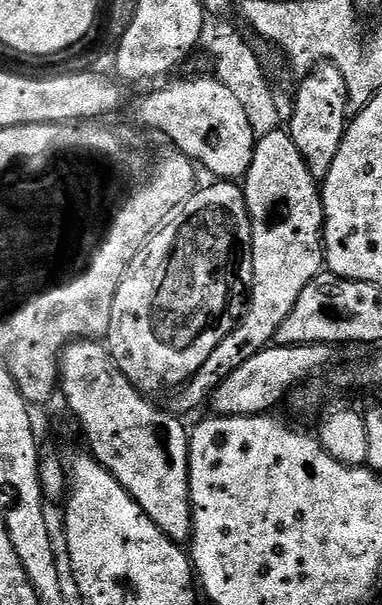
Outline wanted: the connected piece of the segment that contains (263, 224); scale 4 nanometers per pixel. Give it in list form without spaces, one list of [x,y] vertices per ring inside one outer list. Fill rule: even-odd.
[[[287,130],[259,136],[254,149],[254,161],[244,174],[242,190],[248,215],[252,218],[252,289],[244,318],[206,357],[206,365],[171,396],[167,410],[177,417],[207,404],[216,390],[234,373],[234,369],[250,361],[254,353],[273,346],[282,321],[294,313],[302,289],[325,270],[324,261],[324,200],[322,187],[310,173],[298,145],[294,145]]]

